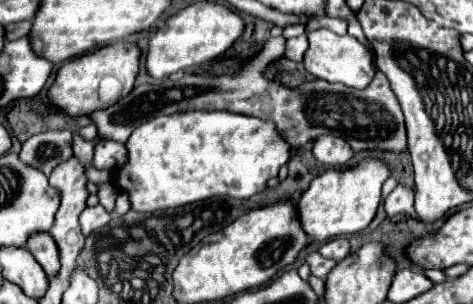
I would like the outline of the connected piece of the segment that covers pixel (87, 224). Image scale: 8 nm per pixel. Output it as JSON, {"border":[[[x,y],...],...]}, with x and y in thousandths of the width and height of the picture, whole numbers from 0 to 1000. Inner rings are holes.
{"border":[[[195,678],[195,684],[182,684],[173,704],[169,704],[169,743],[173,743],[173,763],[178,776],[220,750],[228,730],[233,730],[233,704],[220,691],[220,678]]]}

